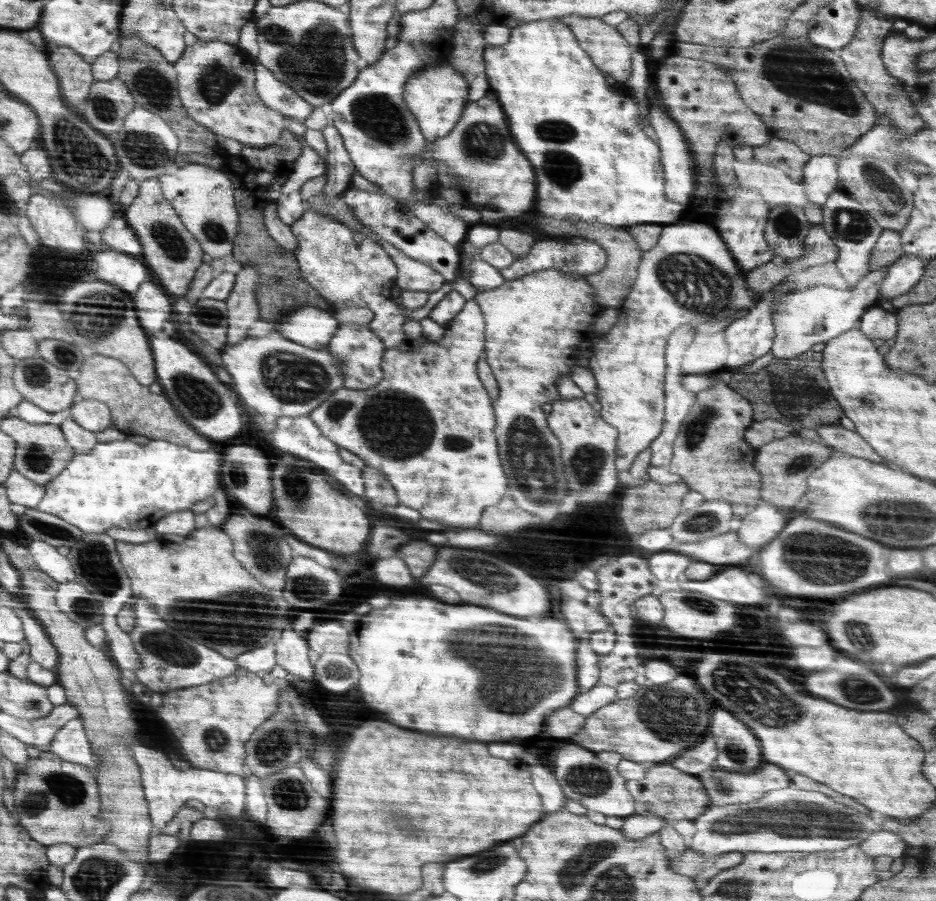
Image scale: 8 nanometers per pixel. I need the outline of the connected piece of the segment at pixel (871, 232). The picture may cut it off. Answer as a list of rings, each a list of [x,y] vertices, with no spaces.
[[[842,190],[832,191],[827,201],[820,206],[823,220],[820,224],[834,241],[838,249],[835,263],[839,274],[846,280],[847,288],[852,290],[862,277],[868,273],[868,261],[872,256],[876,241],[884,230],[873,216],[870,216],[854,197],[847,195]]]

